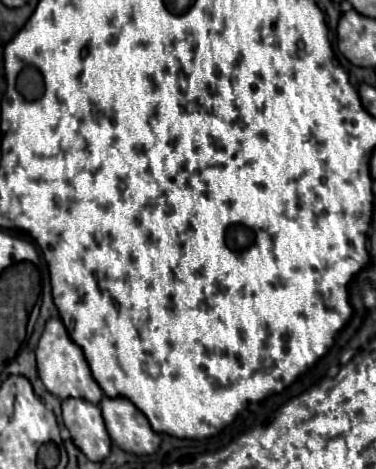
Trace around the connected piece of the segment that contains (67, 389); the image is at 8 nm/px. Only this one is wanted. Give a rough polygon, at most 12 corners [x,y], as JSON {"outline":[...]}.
{"outline":[[60,318],[46,322],[38,376],[50,394],[98,404],[80,346]]}

